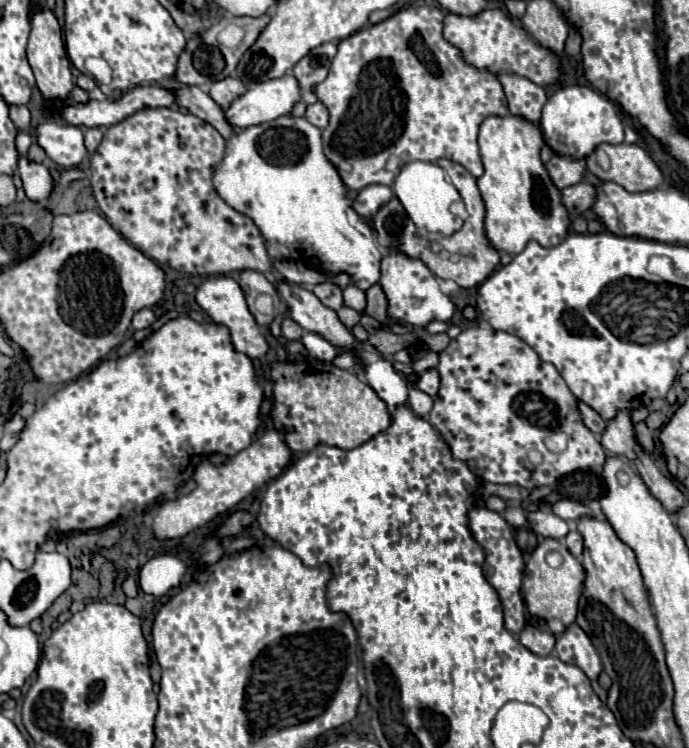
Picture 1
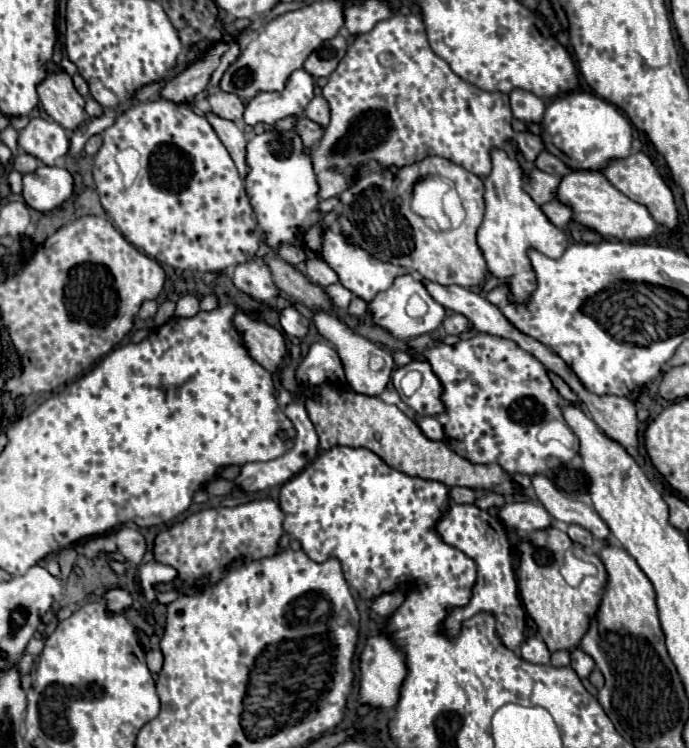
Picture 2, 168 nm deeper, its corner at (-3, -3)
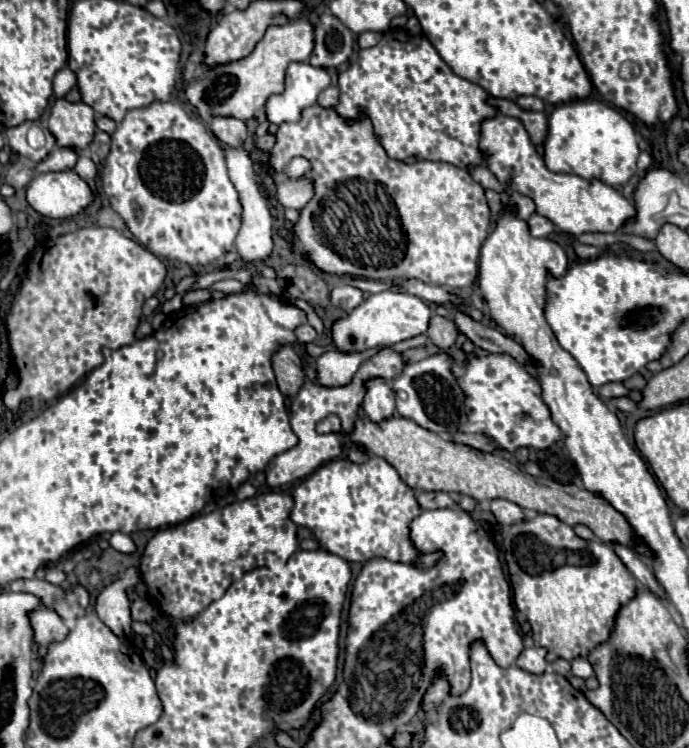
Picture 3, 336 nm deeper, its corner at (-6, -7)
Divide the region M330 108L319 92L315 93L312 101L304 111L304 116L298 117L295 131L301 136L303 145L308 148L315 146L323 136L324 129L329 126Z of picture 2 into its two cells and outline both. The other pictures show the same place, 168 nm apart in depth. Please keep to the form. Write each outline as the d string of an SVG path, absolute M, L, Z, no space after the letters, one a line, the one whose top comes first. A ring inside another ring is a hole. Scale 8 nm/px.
M319 92L315 93L312 101L310 101L308 107L304 111L304 117L307 117L310 121L313 121L319 127L327 128L330 122L330 108Z
M298 117L298 123L296 125L295 131L297 131L298 135L301 136L301 140L303 140L303 145L308 148L312 148L315 146L316 142L320 141L320 137L323 136L323 128L319 127L307 119L307 117Z

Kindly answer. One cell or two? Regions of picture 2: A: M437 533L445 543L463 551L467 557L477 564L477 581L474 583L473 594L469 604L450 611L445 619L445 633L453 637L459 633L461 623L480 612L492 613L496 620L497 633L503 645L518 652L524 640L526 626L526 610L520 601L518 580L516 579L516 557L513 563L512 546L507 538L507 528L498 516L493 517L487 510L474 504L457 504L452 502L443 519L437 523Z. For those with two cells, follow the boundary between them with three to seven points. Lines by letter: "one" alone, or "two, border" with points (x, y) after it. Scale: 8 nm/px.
A: one

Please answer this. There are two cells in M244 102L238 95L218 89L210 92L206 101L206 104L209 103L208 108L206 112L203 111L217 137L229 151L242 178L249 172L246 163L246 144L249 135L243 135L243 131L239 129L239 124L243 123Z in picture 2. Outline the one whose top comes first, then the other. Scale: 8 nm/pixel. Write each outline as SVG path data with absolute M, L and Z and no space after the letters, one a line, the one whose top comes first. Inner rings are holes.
M218 89L210 92L206 104L209 103L207 107L213 111L213 114L219 115L222 119L241 124L245 112L244 102L238 95Z
M209 108L206 109L206 112L203 111L203 115L207 118L227 151L229 151L229 155L231 155L231 159L233 159L238 169L239 176L244 178L249 172L246 163L246 144L249 135L243 135L243 131L239 129L241 127L239 123L222 119L219 115L213 114L213 111Z

